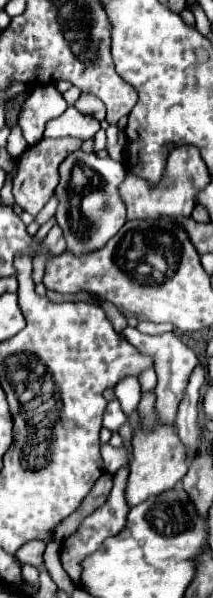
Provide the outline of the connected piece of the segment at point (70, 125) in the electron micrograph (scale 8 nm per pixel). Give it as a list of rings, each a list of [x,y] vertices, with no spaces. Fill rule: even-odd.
[[[67,107],[67,111],[45,125],[43,137],[67,137],[75,135],[87,141],[87,135],[95,135],[99,131],[99,121],[79,113],[75,107]]]

